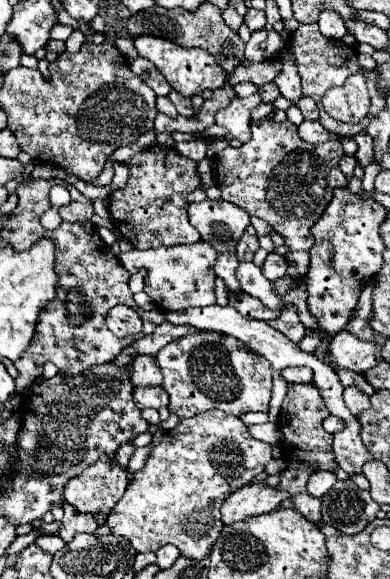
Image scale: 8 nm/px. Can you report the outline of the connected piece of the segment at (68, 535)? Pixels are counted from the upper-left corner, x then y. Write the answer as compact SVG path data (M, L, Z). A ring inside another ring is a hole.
M63 503L63 519L61 519L61 529L59 529L59 537L69 543L73 541L75 533L93 533L97 529L95 519L89 513L79 513L77 509L73 509L73 505Z

